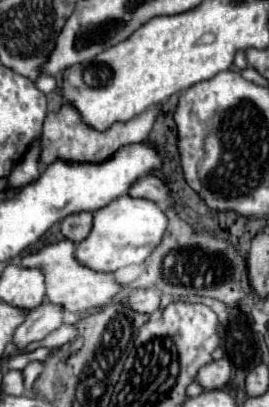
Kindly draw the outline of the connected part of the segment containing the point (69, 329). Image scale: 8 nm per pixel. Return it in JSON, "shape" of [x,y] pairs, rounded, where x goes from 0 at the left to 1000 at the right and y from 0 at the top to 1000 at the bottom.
{"shape":[[[257,784],[242,799],[227,799],[227,803],[204,808],[197,818],[182,818],[182,828],[167,828],[167,838],[145,838],[138,848],[108,848],[93,862],[115,862],[115,857],[130,857],[130,853],[145,853],[145,848],[152,848],[152,853],[175,853],[175,857],[197,857],[197,853],[219,853],[219,848],[264,838],[279,823],[286,823],[279,794]]]}

